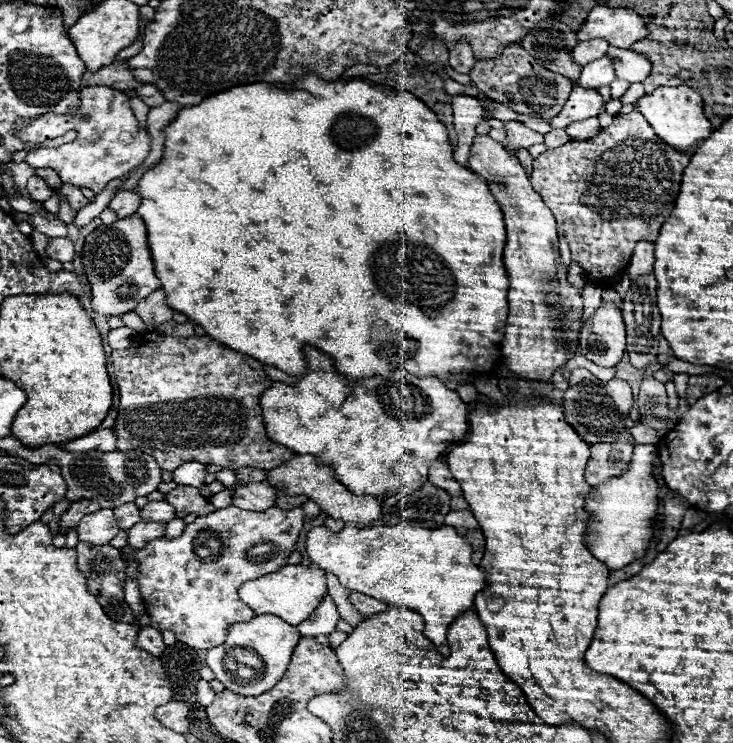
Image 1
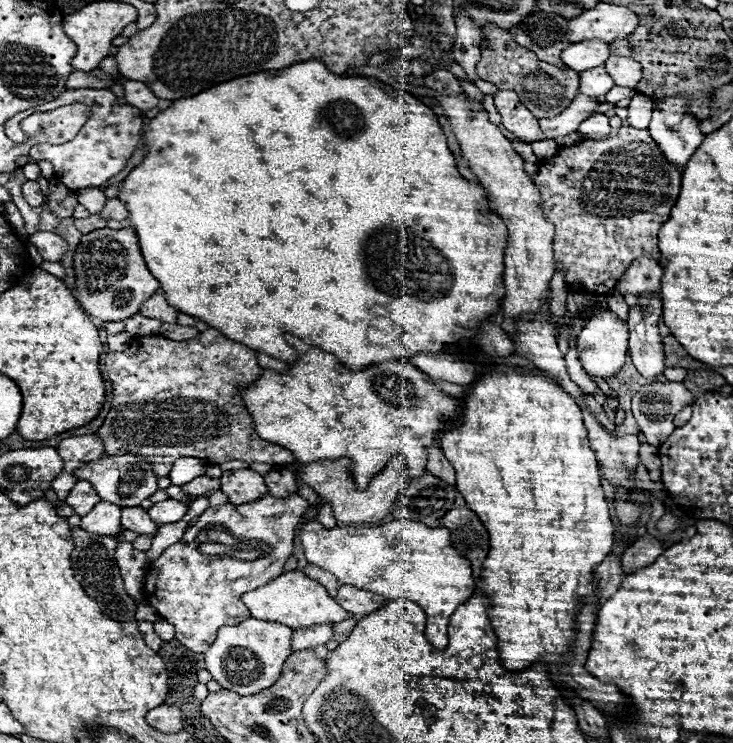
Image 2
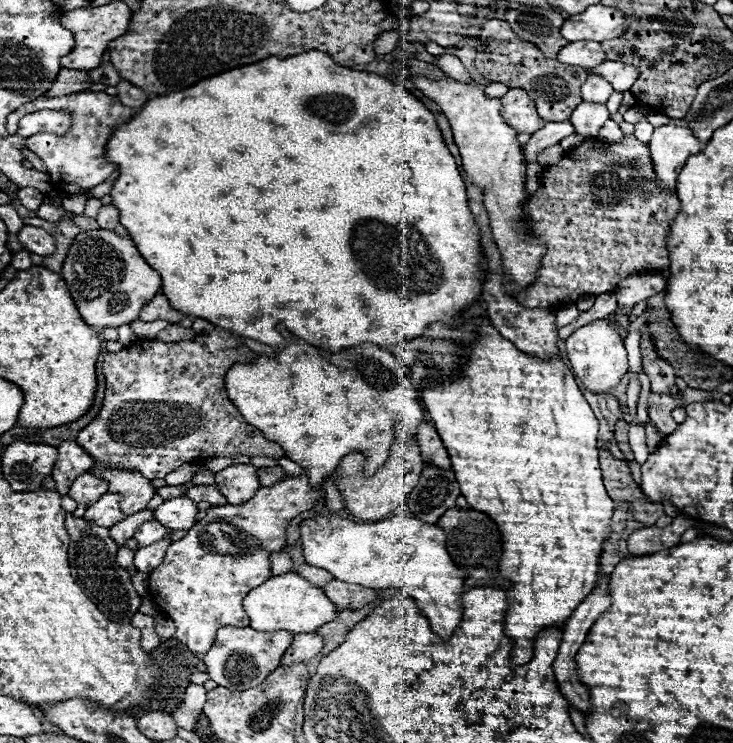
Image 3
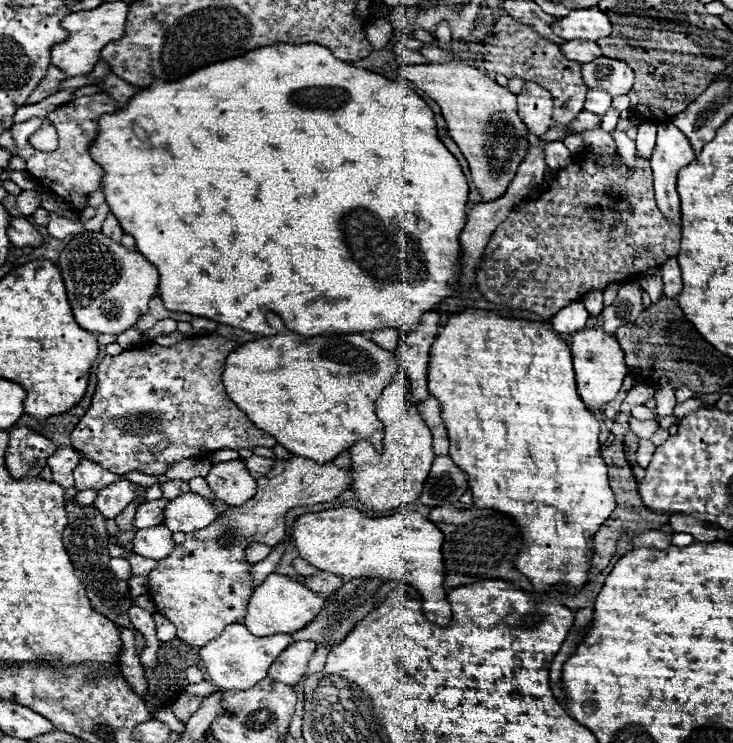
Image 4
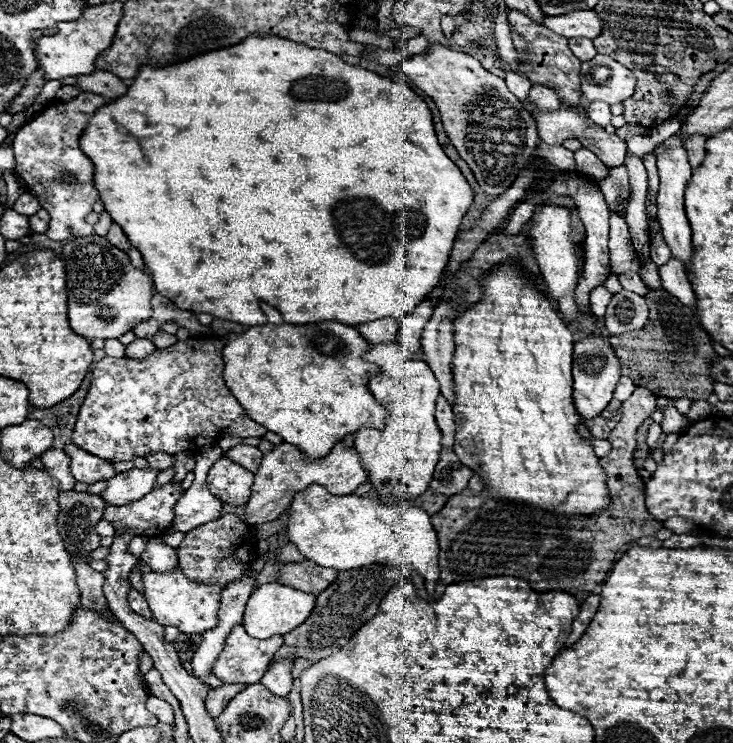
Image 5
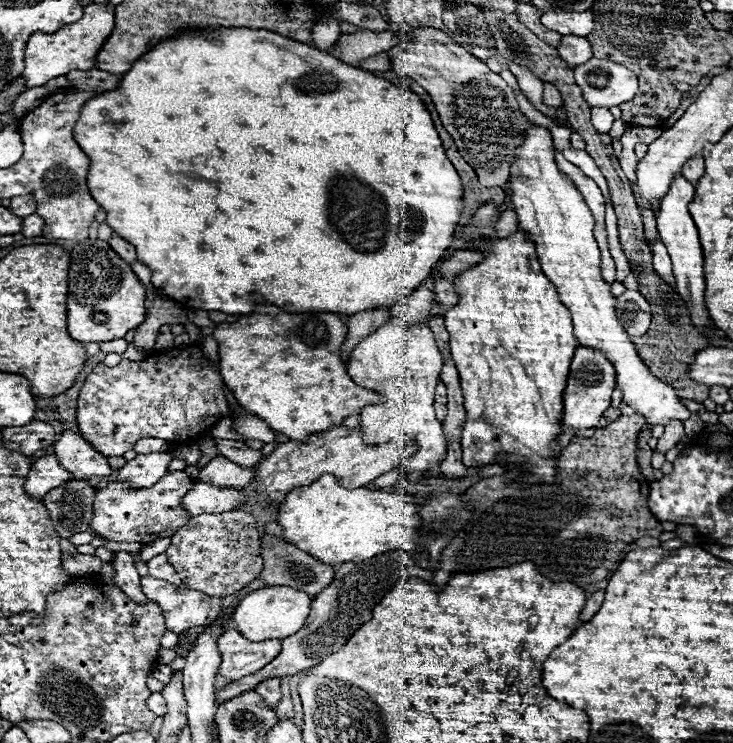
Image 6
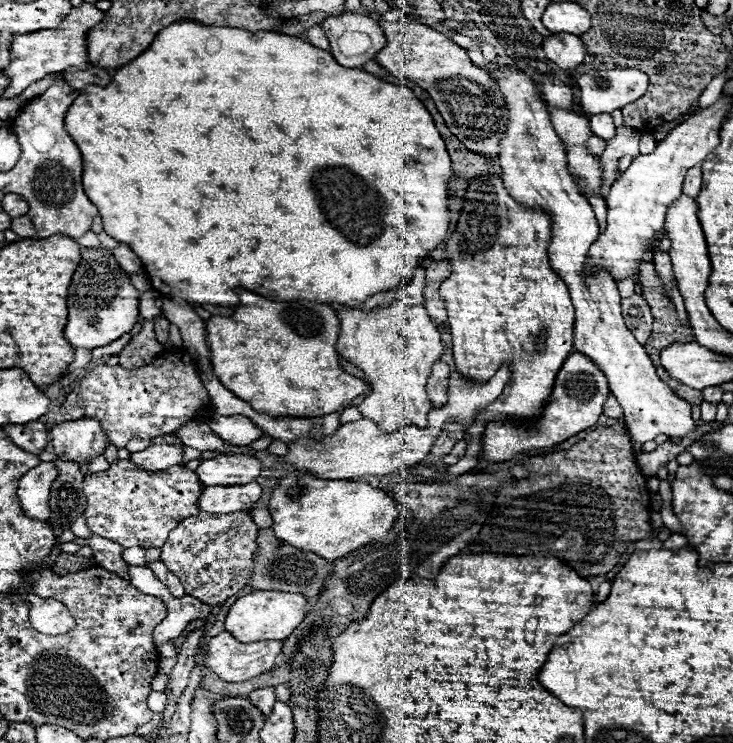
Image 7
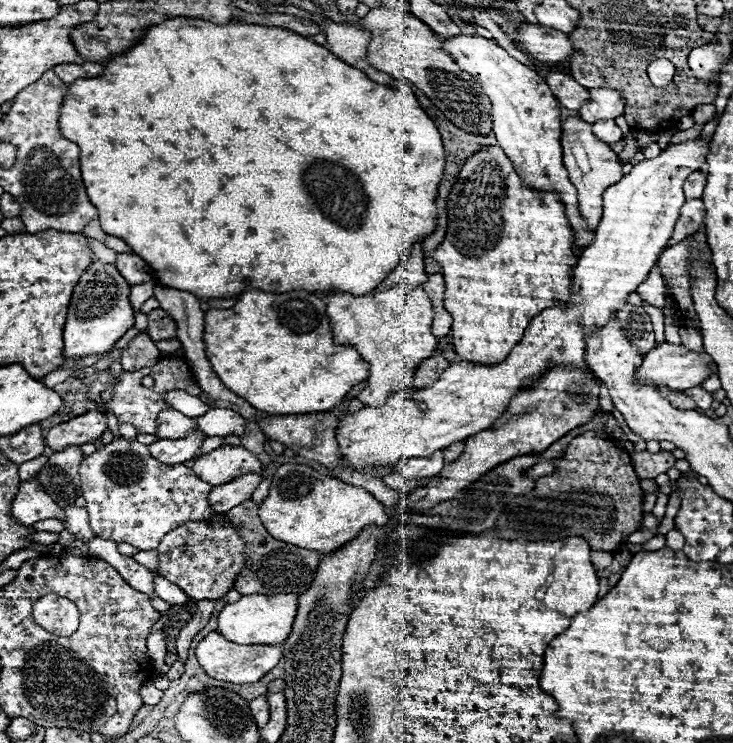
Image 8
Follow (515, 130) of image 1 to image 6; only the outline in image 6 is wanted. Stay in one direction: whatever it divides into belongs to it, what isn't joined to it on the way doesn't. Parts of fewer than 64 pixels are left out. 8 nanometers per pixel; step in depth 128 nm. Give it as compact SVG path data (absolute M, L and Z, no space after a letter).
M544 84L544 94L542 94L542 102L546 102L548 106L554 106L554 108L560 108L562 106L562 98L560 98L560 92L554 84Z

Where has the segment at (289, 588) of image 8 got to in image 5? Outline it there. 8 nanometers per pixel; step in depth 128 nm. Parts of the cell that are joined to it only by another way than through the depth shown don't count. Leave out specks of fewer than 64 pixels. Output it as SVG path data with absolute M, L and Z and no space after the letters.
M304 560L300 564L284 564L280 566L280 582L292 588L298 588L302 592L320 594L336 580L336 570L322 568L310 560Z

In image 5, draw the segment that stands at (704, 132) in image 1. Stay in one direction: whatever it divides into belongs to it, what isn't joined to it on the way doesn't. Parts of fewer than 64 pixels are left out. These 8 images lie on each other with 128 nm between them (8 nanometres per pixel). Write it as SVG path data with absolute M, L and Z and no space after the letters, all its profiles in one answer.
M670 136L664 142L660 142L656 146L656 154L658 154L658 176L660 176L660 188L658 188L658 222L662 226L662 234L666 244L670 246L672 254L678 256L684 264L690 262L690 248L692 248L692 232L690 232L690 224L686 220L686 212L684 212L684 190L686 184L690 182L692 176L692 168L688 164L688 156L686 156L686 148L682 146L682 140L678 140L678 136Z

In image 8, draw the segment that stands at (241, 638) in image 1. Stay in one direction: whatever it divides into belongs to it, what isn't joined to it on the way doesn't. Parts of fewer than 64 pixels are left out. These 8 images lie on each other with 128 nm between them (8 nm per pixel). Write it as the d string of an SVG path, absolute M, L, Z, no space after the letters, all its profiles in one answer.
M210 632L198 646L196 646L196 658L200 666L206 670L208 676L232 684L252 684L258 682L266 672L270 672L282 658L282 648L280 646L266 646L266 644L250 644L250 646L240 646L230 640L226 640L218 632Z

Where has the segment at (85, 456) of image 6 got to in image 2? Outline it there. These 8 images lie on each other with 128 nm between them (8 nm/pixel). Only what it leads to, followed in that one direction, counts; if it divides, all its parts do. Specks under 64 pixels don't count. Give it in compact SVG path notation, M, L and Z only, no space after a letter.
M78 482L64 502L74 510L74 514L84 516L86 512L90 512L90 508L94 508L94 504L98 504L98 500L100 498L90 486L90 482Z

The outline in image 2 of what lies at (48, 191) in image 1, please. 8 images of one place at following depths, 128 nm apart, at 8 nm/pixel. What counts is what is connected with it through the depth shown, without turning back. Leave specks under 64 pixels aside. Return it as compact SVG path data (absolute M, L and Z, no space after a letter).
M28 180L28 182L22 186L22 194L24 194L24 198L26 198L26 202L28 202L30 206L40 206L40 204L44 204L44 194L42 194L42 190L40 190L40 186L38 186L36 180Z

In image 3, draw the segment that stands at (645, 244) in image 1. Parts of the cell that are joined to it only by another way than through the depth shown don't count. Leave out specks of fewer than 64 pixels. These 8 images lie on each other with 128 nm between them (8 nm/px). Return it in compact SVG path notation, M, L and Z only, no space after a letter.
M638 272L622 280L622 284L618 284L614 294L618 298L618 308L630 314L636 302L648 300L650 296L662 292L664 288L666 288L666 280L662 278L660 272Z

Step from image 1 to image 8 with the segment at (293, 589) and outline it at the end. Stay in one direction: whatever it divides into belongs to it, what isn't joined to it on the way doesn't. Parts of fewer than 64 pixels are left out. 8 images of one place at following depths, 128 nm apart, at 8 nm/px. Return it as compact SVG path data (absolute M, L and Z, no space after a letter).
M248 594L242 596L238 602L226 604L224 610L218 616L218 630L220 634L236 644L282 644L290 632L292 632L292 622L296 618L296 610L298 610L298 594Z

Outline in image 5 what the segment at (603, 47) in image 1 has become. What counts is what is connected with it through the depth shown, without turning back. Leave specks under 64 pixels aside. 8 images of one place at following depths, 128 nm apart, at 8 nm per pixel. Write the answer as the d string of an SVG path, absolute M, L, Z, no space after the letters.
M568 40L568 44L570 44L572 54L574 54L578 60L582 60L582 62L592 60L592 58L598 54L596 48L594 48L594 44L592 44L592 40Z

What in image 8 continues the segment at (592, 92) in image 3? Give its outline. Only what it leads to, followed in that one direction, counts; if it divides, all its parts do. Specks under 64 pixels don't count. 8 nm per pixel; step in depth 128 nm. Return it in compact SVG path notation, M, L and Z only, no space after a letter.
M598 120L592 126L594 126L592 130L594 130L596 138L600 138L606 144L620 142L620 138L622 138L622 130L614 124L614 120Z

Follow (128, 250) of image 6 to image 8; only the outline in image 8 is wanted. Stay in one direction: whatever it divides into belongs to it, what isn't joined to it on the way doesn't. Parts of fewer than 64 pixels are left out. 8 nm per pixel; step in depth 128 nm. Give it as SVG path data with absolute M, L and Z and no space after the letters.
M118 254L116 258L116 268L120 270L120 274L130 282L130 284L140 284L140 282L148 282L152 280L150 274L150 266L136 254Z

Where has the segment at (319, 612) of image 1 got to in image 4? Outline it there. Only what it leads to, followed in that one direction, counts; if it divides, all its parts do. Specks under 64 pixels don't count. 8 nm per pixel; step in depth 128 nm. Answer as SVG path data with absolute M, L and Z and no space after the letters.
M302 640L302 644L290 644L278 660L270 666L268 676L282 682L282 684L298 684L302 680L302 674L306 672L308 660L316 652L316 644L310 640Z

